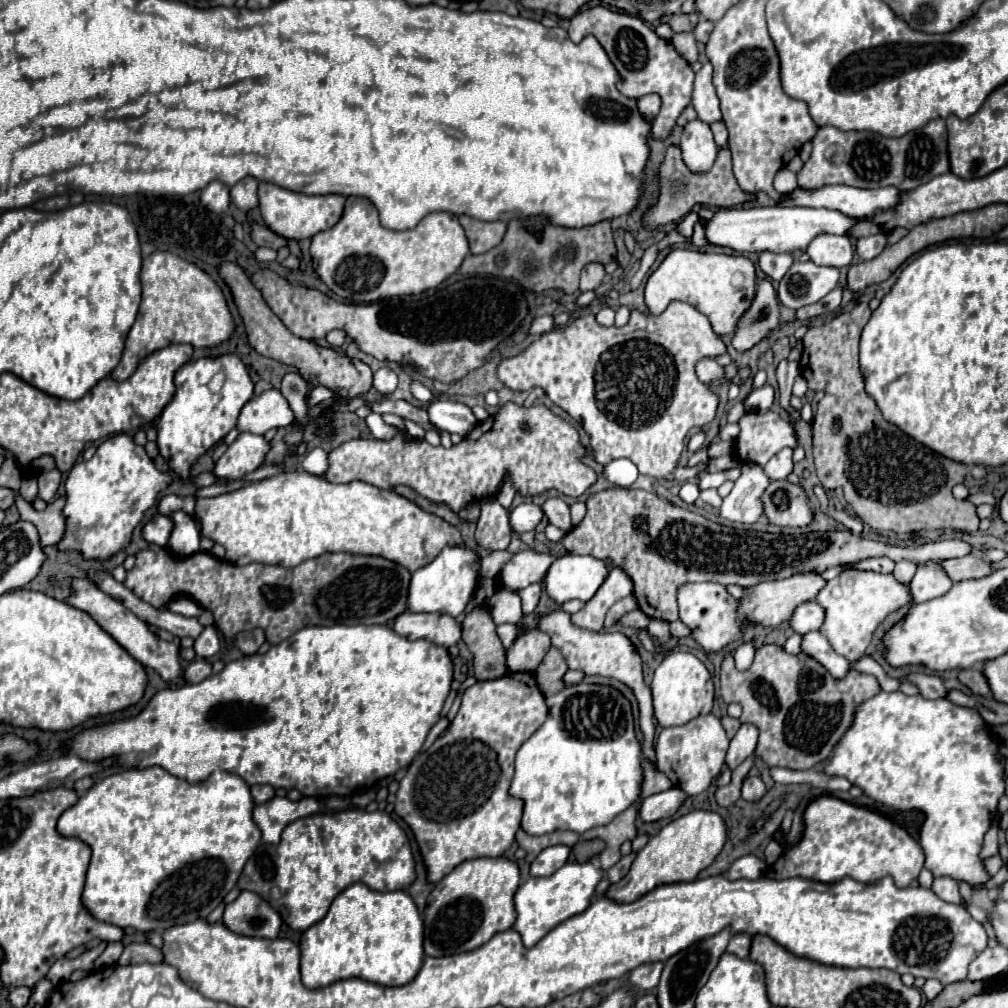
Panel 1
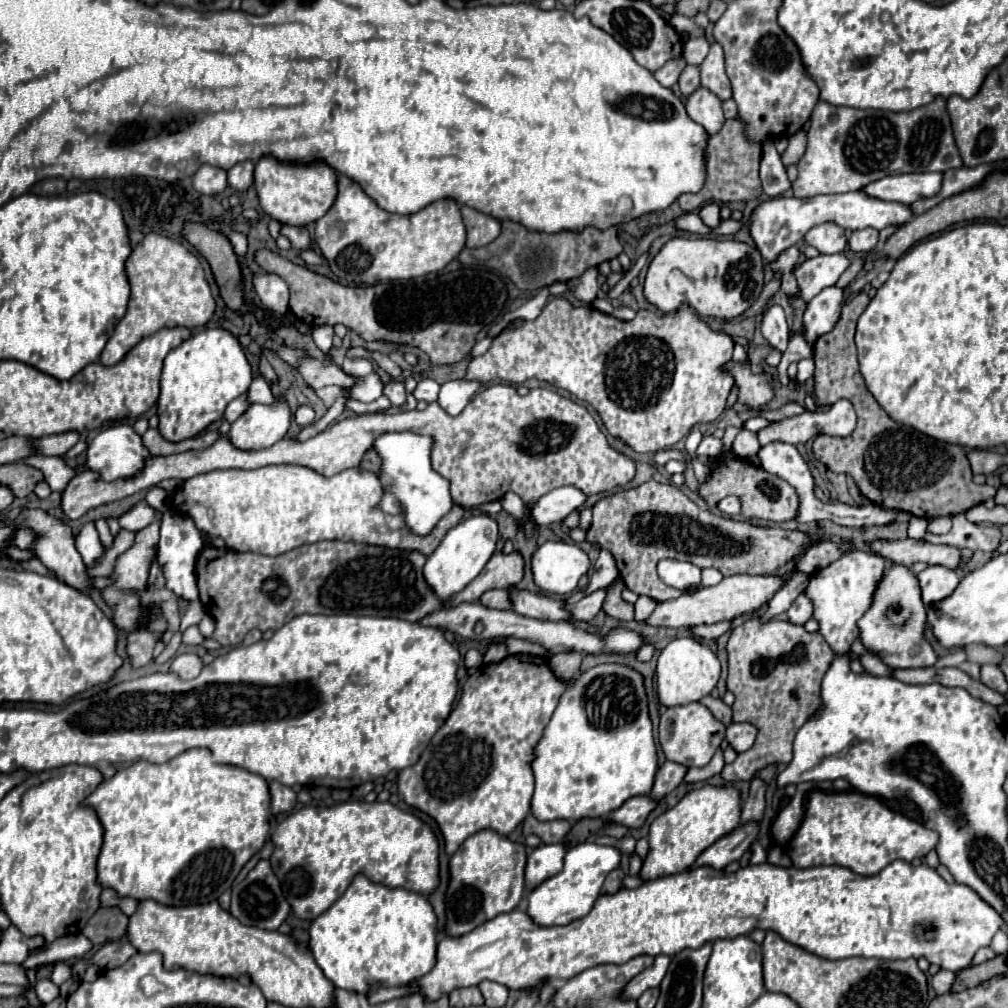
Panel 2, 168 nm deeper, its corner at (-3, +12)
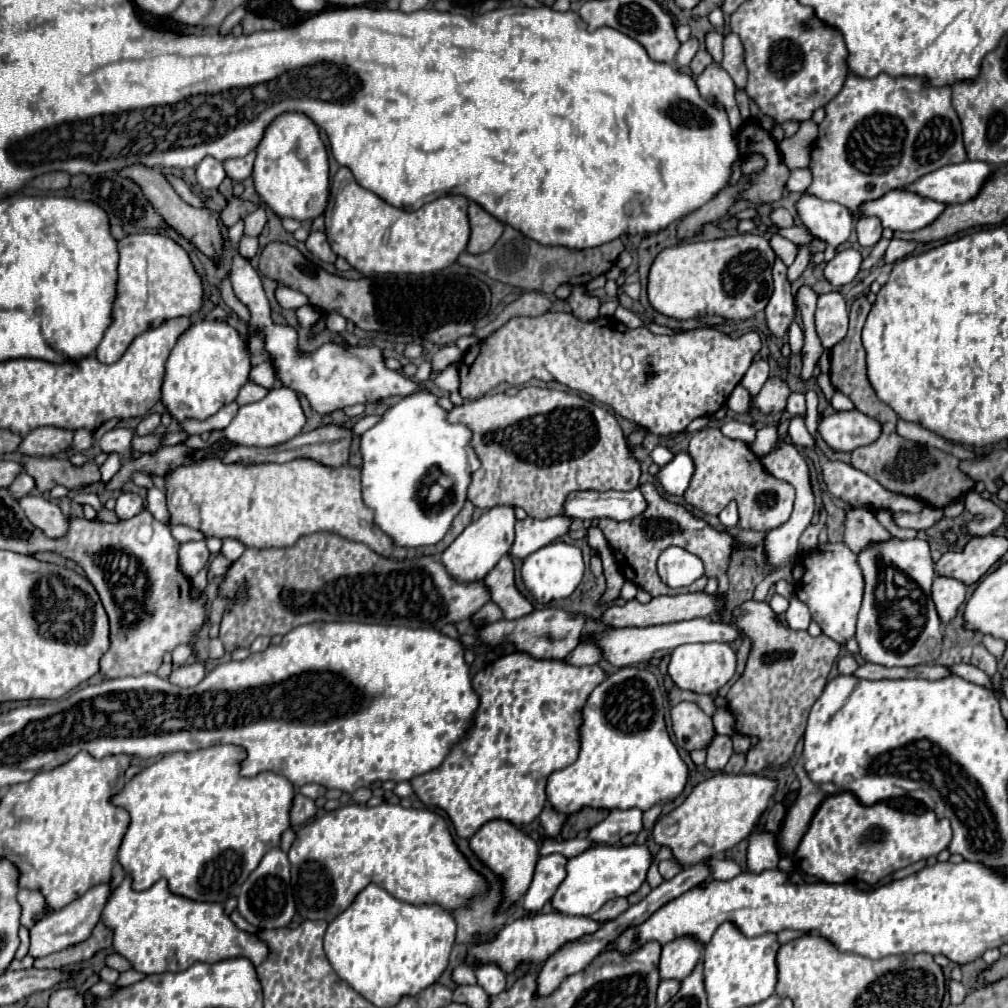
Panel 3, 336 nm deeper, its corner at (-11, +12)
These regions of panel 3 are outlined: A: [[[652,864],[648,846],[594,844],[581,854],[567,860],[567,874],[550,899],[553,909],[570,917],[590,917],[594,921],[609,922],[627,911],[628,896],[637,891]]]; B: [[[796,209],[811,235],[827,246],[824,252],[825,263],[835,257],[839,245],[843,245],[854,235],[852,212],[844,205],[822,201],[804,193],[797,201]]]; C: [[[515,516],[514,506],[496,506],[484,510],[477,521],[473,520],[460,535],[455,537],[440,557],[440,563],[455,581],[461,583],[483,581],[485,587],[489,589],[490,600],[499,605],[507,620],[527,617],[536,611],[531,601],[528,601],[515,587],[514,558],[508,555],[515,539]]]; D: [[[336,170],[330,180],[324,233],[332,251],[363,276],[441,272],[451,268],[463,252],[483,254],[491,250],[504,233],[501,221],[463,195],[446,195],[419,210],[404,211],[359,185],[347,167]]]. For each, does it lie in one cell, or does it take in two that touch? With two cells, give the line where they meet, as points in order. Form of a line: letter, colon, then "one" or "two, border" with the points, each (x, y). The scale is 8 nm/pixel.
A: two, border (627, 897), (613, 897), (591, 915)
B: one
C: two, border (507, 554), (494, 565), (482, 580)
D: two, border (469, 201), (467, 203), (469, 240), (466, 251)

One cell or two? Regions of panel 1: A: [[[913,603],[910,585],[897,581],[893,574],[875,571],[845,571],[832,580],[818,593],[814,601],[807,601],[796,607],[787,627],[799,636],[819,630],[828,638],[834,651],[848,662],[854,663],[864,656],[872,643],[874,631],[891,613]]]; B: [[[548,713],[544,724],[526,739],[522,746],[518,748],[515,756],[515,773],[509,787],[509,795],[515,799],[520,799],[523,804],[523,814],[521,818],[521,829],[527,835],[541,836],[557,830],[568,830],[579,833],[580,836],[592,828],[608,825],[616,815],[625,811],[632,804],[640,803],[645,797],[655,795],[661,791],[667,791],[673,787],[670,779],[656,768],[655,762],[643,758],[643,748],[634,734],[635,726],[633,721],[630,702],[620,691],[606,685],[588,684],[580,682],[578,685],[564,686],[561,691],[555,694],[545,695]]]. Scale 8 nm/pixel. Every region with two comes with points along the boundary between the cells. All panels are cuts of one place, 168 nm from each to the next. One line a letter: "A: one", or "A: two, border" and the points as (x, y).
A: two, border (815, 601), (824, 611), (823, 622), (819, 629)
B: two, border (643, 758), (640, 762), (641, 781), (639, 784), (639, 795), (641, 799)

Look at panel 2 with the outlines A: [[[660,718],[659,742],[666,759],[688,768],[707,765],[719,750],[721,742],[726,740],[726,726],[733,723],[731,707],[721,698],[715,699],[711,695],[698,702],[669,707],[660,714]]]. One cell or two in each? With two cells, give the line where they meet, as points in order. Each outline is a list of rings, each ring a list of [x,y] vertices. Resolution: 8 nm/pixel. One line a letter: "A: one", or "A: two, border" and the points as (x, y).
A: two, border (698, 702), (711, 714), (725, 726)

